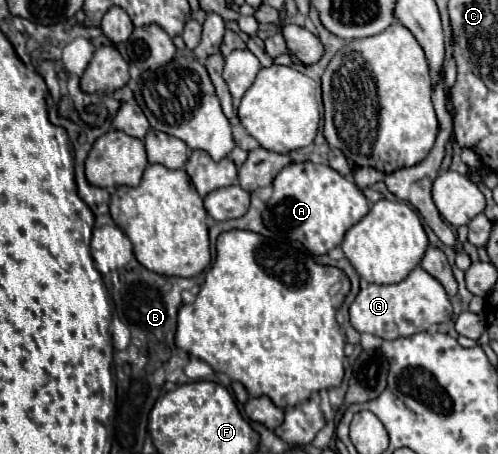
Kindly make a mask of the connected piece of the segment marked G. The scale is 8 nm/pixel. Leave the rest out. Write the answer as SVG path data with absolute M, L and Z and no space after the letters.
M420 265L400 283L392 285L368 285L358 293L350 305L350 323L360 333L372 333L382 339L408 337L420 331L428 331L432 325L448 323L452 319L452 303L442 283L434 279Z

